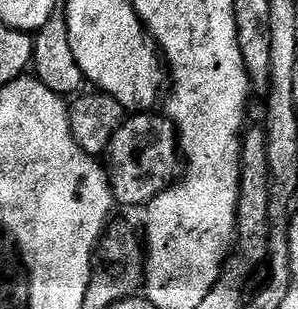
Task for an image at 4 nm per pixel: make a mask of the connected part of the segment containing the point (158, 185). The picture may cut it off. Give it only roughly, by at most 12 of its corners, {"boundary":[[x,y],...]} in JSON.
{"boundary":[[127,117],[105,170],[120,208],[142,208],[180,178],[175,126]]}

